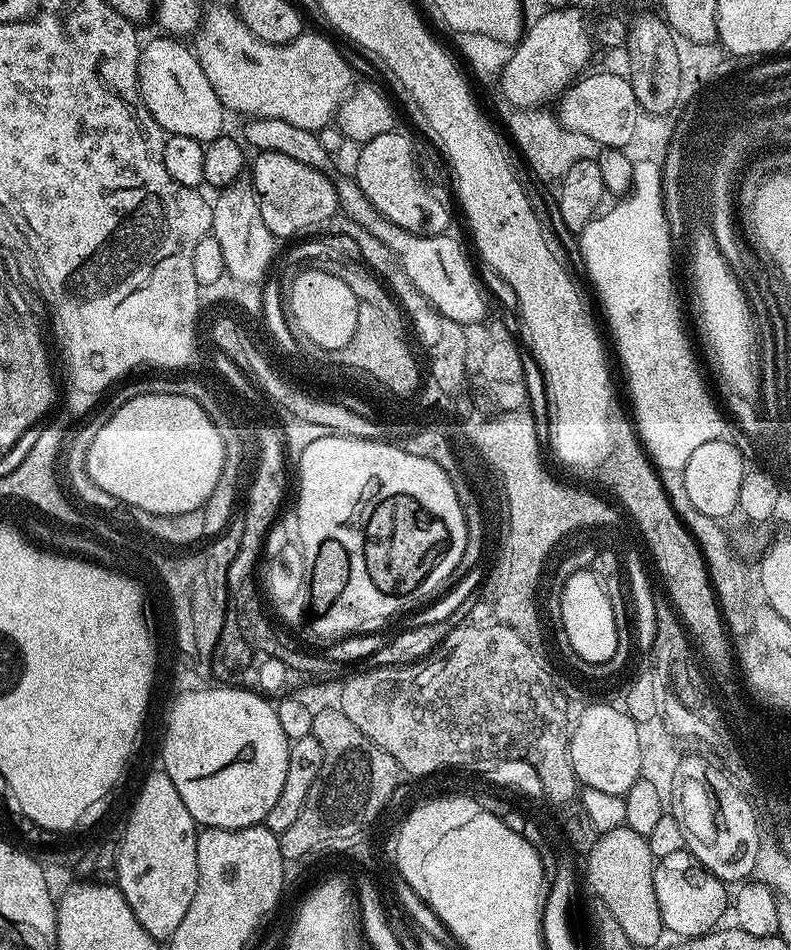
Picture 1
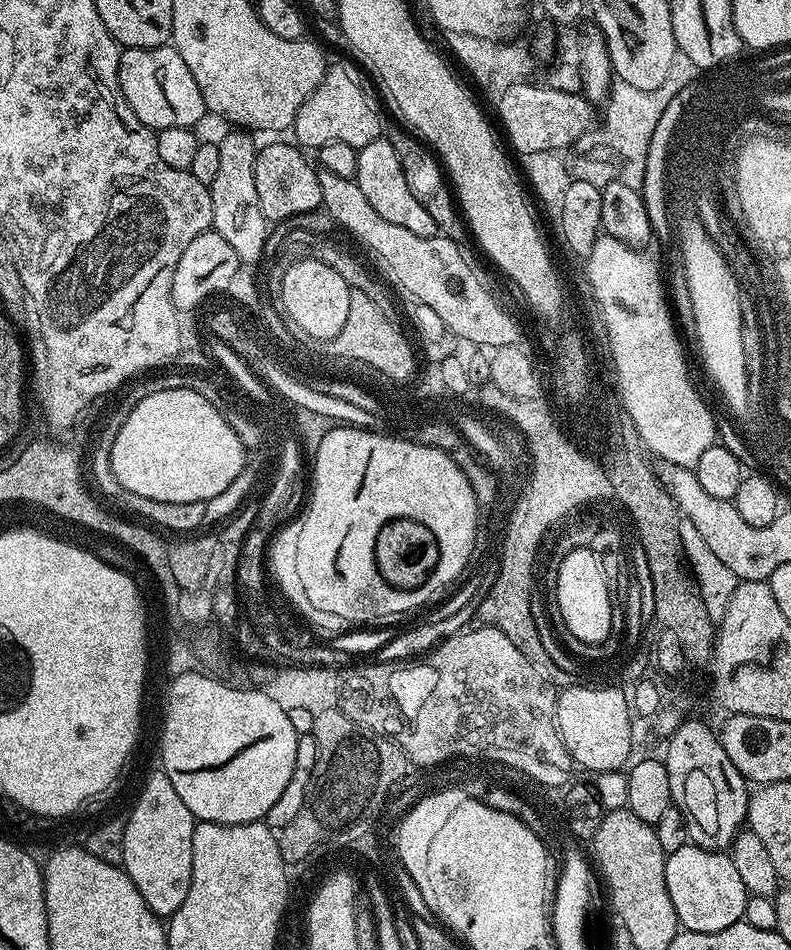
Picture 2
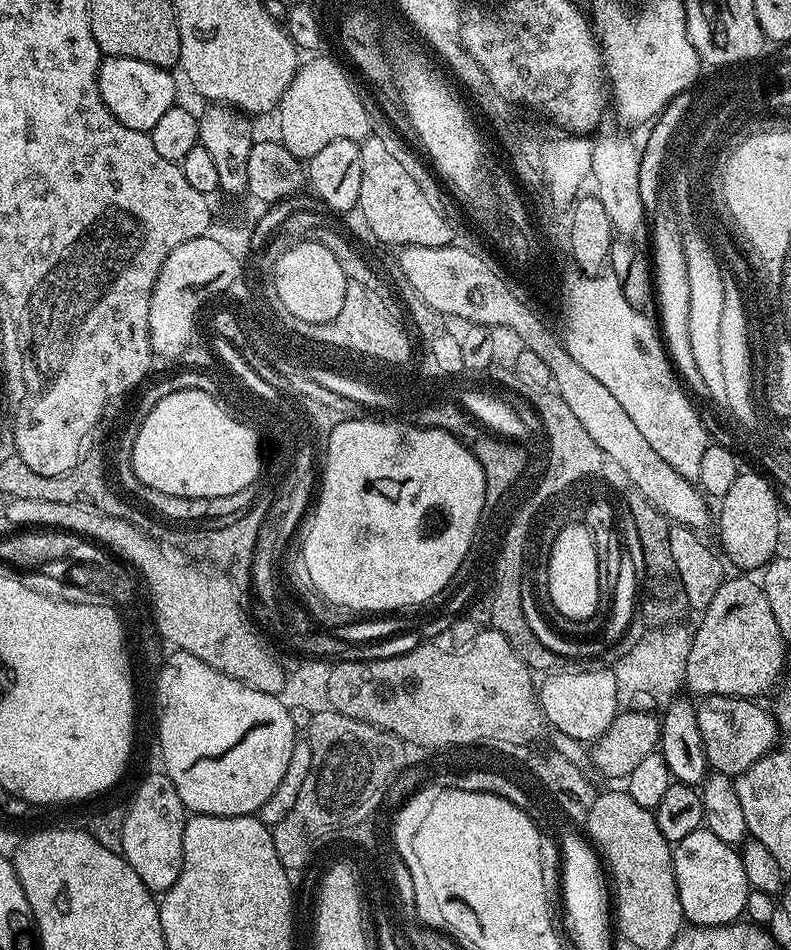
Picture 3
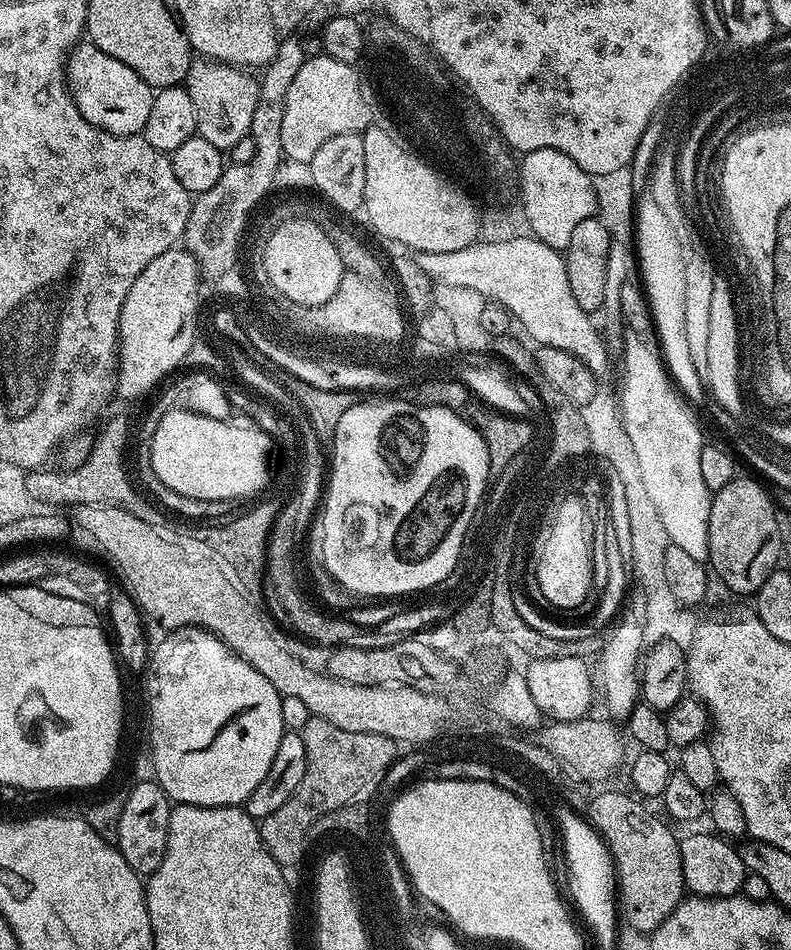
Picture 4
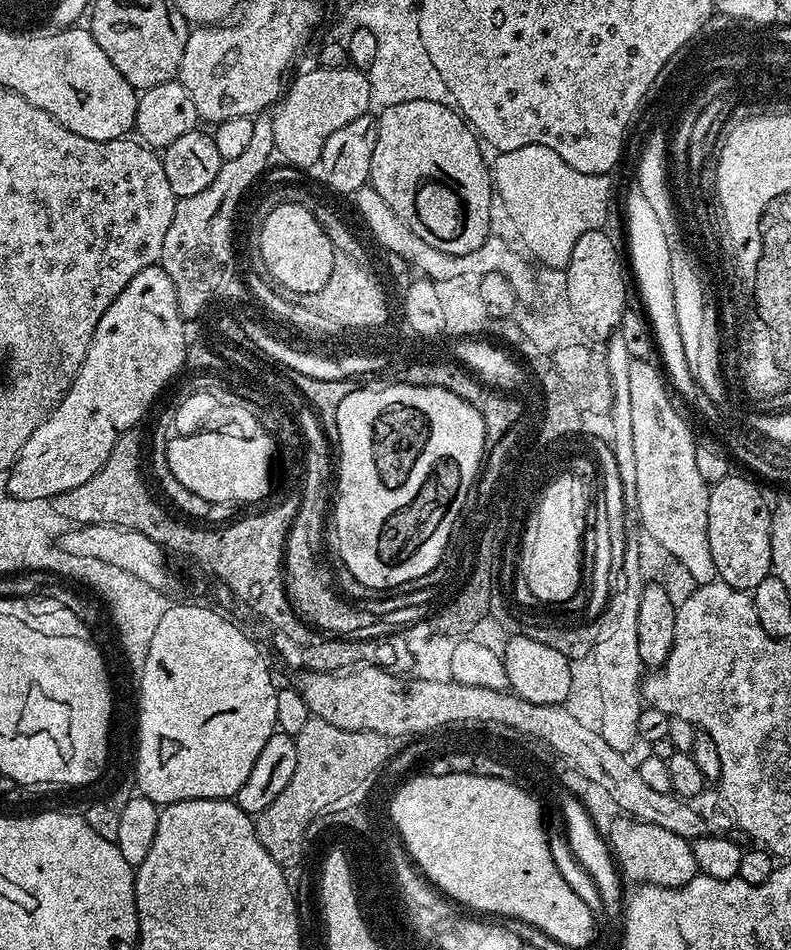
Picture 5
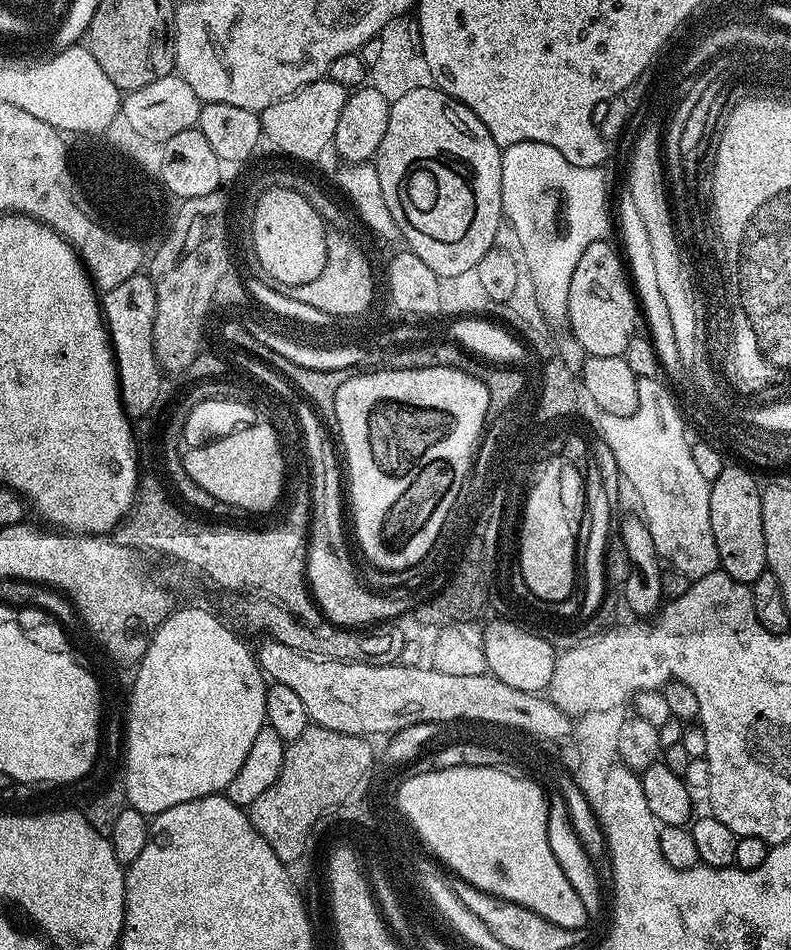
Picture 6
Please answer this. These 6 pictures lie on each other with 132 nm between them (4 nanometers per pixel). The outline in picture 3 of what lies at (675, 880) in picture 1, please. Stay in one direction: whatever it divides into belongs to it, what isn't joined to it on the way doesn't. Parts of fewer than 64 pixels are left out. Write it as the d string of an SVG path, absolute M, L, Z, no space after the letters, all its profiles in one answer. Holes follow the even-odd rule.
M707 826L694 830L672 849L674 878L678 898L682 902L685 921L698 928L717 928L737 923L745 915L744 907L750 891L743 858L733 845L722 842Z

